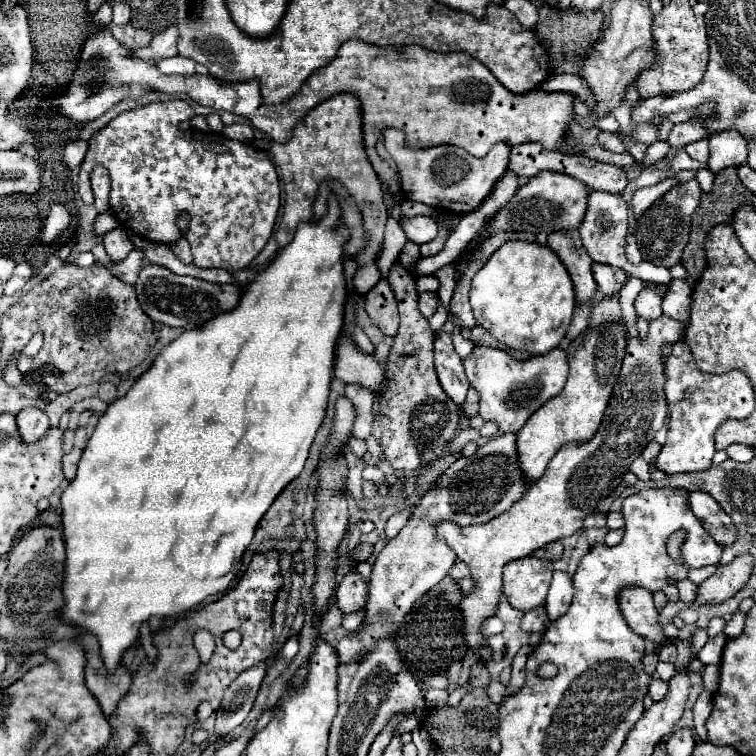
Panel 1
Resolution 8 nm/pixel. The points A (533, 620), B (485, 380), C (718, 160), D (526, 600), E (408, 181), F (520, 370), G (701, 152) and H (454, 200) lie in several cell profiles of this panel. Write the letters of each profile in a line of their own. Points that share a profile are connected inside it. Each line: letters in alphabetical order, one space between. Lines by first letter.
A
B F
C
D
E H
G

